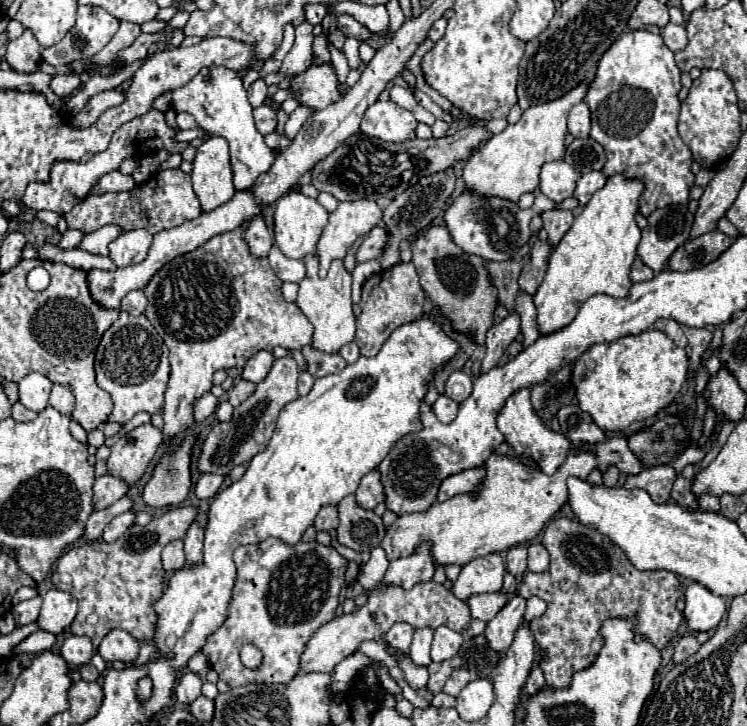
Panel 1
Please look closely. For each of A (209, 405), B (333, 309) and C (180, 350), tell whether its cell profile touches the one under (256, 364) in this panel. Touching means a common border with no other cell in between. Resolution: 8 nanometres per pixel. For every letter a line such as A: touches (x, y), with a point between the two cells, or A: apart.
A: apart
B: apart
C: touches (255, 353)

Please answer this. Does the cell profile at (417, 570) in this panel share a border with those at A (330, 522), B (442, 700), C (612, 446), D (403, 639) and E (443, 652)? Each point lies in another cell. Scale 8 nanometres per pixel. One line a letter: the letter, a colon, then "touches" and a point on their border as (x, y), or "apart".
A: apart
B: apart
C: touches (415, 550)
D: apart
E: apart

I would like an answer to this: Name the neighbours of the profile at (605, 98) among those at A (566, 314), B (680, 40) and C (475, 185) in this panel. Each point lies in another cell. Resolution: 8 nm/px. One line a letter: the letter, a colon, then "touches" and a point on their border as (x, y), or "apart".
A: touches (631, 179)
B: touches (665, 44)
C: touches (586, 91)

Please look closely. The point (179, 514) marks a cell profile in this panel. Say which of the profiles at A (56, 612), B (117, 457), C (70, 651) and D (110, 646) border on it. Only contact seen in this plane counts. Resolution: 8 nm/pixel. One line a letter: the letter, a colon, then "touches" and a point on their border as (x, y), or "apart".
A: touches (73, 597)
B: apart
C: touches (87, 637)
D: touches (119, 629)

